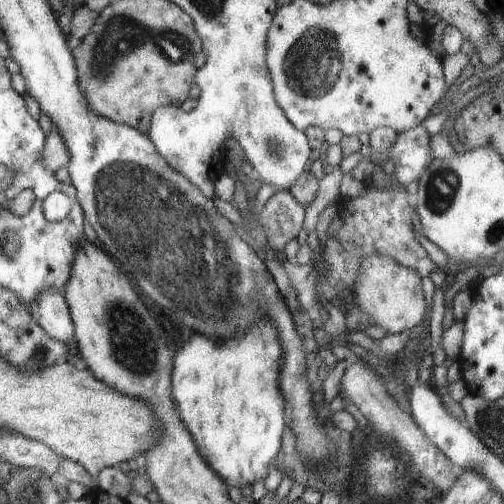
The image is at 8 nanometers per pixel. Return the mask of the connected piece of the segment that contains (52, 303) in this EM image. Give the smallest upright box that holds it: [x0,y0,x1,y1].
[35,288,74,345]

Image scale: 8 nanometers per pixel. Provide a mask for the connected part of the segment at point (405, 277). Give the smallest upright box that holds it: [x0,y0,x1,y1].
[354,254,427,333]

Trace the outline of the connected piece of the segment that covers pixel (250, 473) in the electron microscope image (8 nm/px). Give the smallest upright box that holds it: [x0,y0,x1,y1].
[172,322,287,486]

